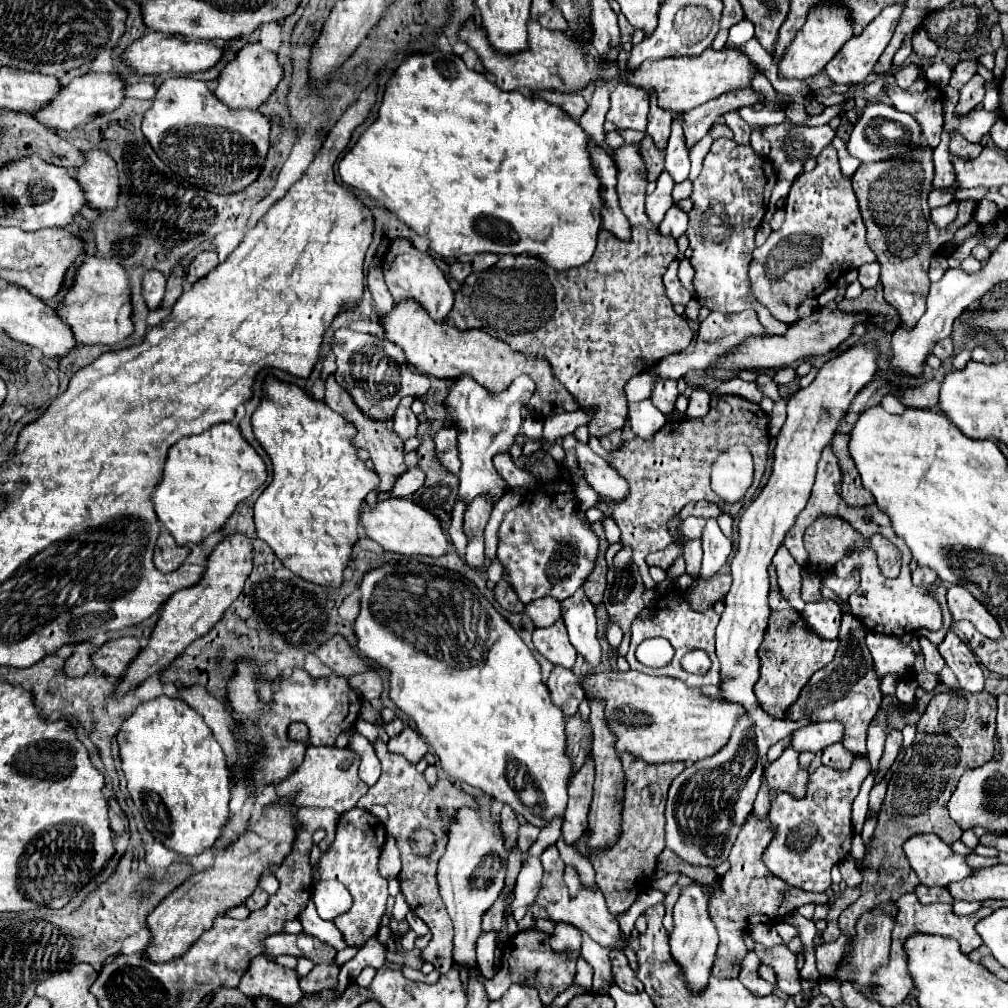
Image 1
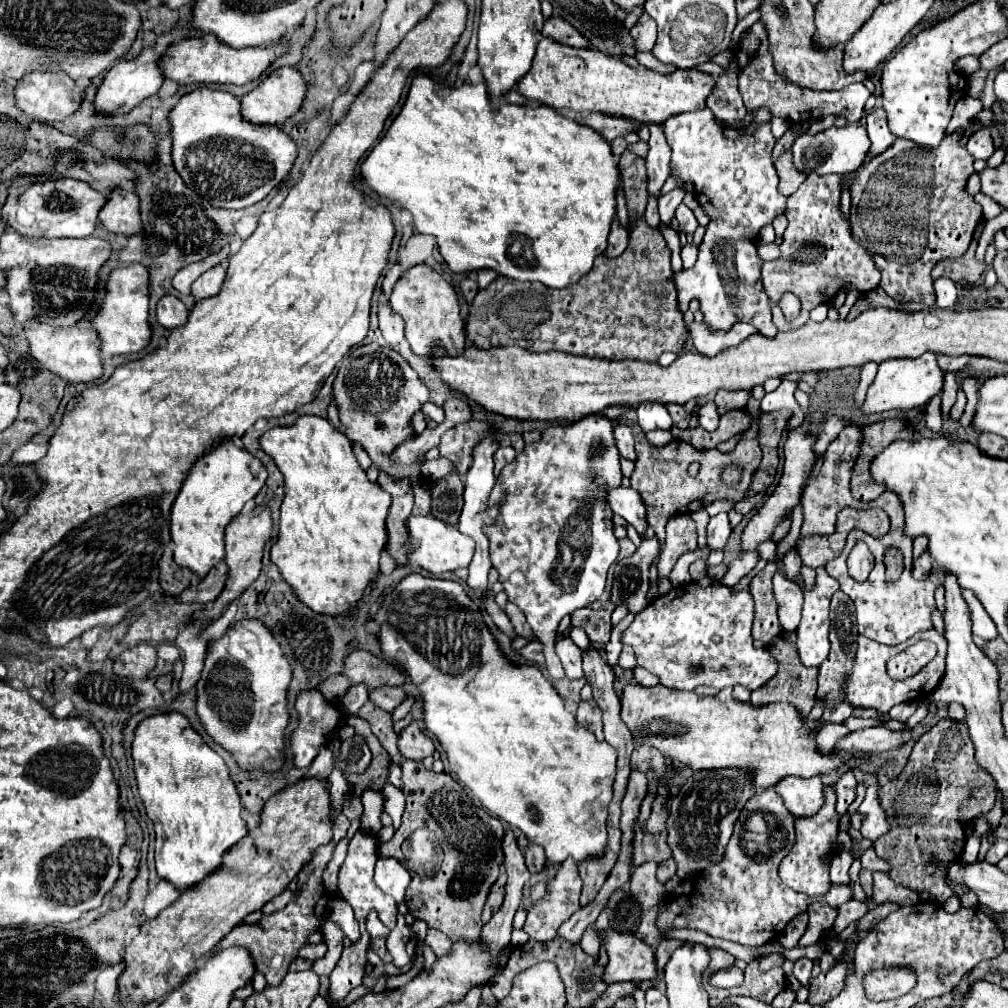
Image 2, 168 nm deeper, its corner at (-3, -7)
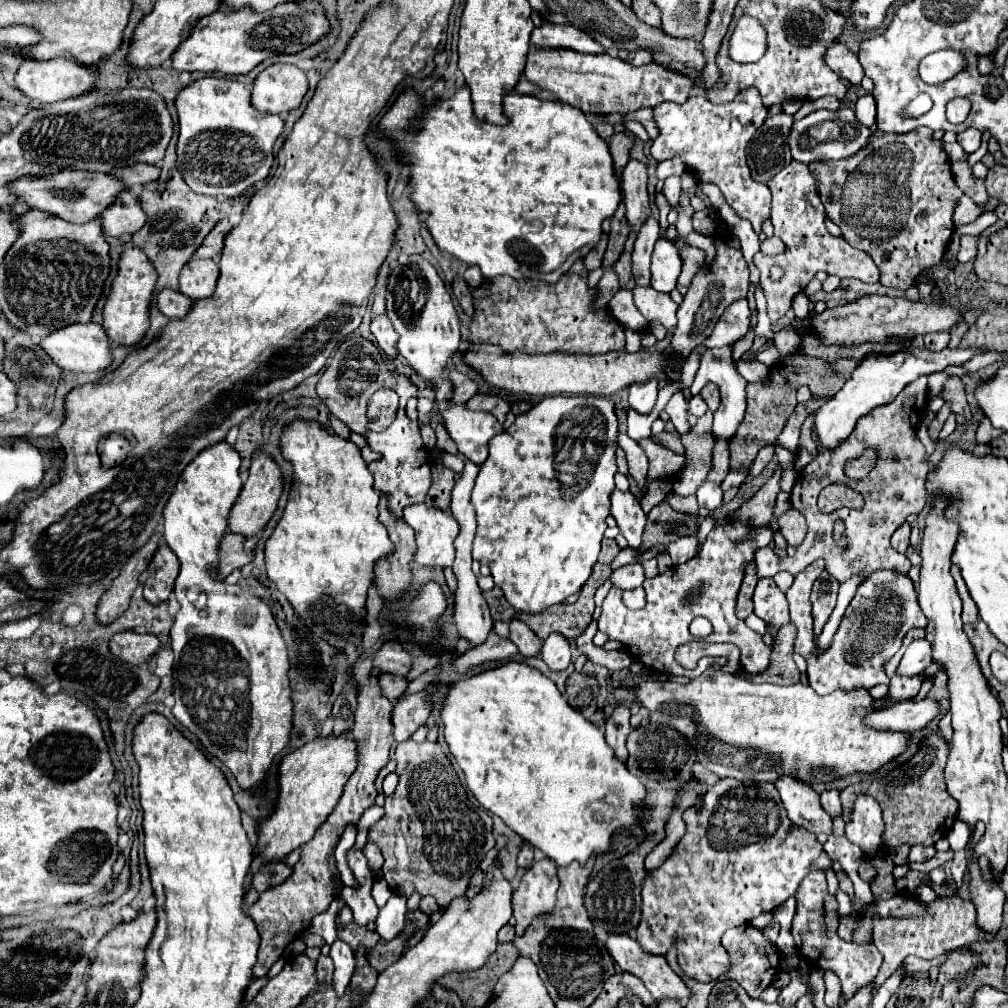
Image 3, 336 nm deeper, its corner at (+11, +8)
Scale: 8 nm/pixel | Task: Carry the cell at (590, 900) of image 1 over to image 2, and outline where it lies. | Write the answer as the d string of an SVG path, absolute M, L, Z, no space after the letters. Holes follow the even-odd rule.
M615 930L605 932L605 944L609 964L603 980L607 984L623 980L657 980L655 950L641 938L631 934L619 934Z

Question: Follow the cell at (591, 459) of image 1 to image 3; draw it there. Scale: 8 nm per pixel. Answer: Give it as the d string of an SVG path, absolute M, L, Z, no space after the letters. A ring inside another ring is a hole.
M613 489L611 493L611 515L617 521L617 527L621 529L627 543L637 549L641 547L641 533L645 527L645 513L639 505L639 501L629 491Z

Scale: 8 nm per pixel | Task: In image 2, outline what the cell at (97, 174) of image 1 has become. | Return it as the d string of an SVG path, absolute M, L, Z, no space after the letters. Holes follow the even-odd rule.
M125 188L111 190L105 208L99 212L99 220L113 234L133 236L133 232L143 232L139 196Z

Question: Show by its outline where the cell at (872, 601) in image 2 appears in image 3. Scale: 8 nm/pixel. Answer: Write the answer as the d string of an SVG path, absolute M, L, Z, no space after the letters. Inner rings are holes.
M919 377L917 381L909 383L899 395L895 401L887 403L887 405L881 405L873 411L869 411L865 417L861 417L853 429L853 433L841 441L835 449L823 449L821 443L817 441L817 435L815 435L815 443L817 443L817 457L803 469L799 471L797 475L797 481L795 481L795 487L791 491L791 499L793 499L793 507L797 511L801 511L805 517L807 517L807 525L809 525L809 531L807 531L807 537L803 539L803 543L797 547L797 553L795 557L779 557L775 555L774 550L769 547L763 547L763 549L757 549L755 553L755 561L757 561L757 575L759 577L773 577L777 571L789 571L789 573L799 573L801 569L805 569L809 563L817 561L817 559L823 559L825 565L827 565L827 571L839 581L839 583L845 583L847 579L851 577L859 577L861 581L865 581L871 573L879 571L879 569L889 569L889 571L895 571L895 573L901 573L901 575L907 575L909 569L911 569L911 561L893 551L889 539L893 535L893 531L907 519L907 515L911 513L921 513L927 499L925 499L925 473L929 471L929 459L927 459L927 451L925 447L915 439L915 431L917 431L917 425L921 421L921 415L925 413L923 407L927 407L929 403L929 395L927 395L927 377ZM867 447L873 447L877 449L879 453L879 461L875 465L875 469L869 473L867 479L861 479L861 481L853 481L853 479L847 479L845 473L843 473L843 465L845 461L853 459L855 455L863 453L863 449ZM831 483L845 483L849 487L859 487L859 493L865 497L865 507L863 509L837 509L833 513L821 513L817 509L817 495L823 487L831 485ZM835 519L843 519L845 521L845 543L843 545L835 545L833 539L831 539L831 531L833 531L833 521Z

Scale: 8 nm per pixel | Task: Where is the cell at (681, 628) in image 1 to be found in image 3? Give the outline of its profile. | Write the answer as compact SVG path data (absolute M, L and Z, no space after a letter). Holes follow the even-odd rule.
M737 523L715 527L707 535L701 553L697 553L693 559L683 565L675 565L667 573L661 573L653 579L645 579L643 587L647 591L647 605L639 611L629 611L621 601L621 589L613 587L601 607L603 611L599 617L599 631L605 633L609 639L623 643L633 659L637 659L645 667L659 673L673 673L695 679L703 675L703 663L699 663L693 671L683 669L675 661L675 649L693 641L689 633L689 623L695 617L705 617L713 623L713 633L707 635L705 641L733 643L741 651L741 667L747 673L765 671L769 665L771 647L767 647L761 635L751 631L745 621L735 617L735 603L745 565L755 557L755 551L759 547L765 547L773 541L773 531L757 529L755 539L747 539L747 531L749 527Z

